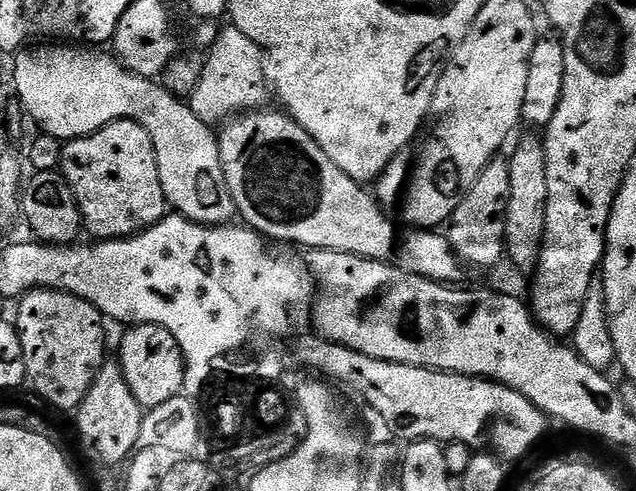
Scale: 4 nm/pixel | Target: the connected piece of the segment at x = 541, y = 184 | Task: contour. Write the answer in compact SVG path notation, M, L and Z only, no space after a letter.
M527 136L509 156L509 210L505 214L505 256L519 272L534 273L539 267L539 255L543 249L545 214L549 198L549 182L545 166L545 150L540 137Z

